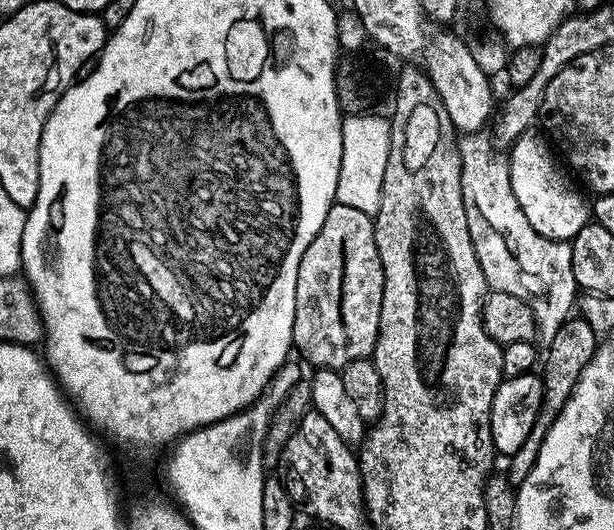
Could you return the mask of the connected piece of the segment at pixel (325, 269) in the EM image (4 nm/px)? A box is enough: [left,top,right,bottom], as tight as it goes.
[293,202,384,370]

